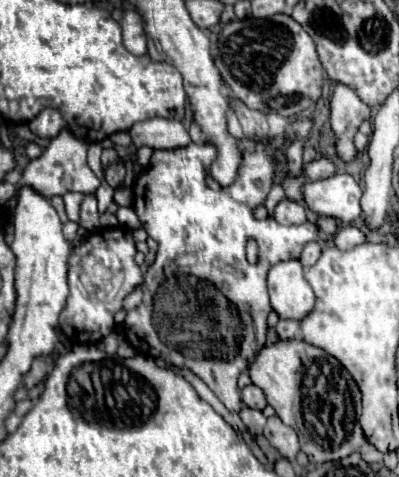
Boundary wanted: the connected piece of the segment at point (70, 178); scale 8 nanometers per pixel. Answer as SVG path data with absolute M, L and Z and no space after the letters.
M62 128L60 134L50 140L44 154L30 160L30 164L24 168L22 178L16 184L16 188L28 184L34 190L38 190L40 194L44 194L46 198L56 196L56 194L66 194L66 192L82 192L82 194L96 192L100 182L94 172L88 168L86 152L88 152L88 142L76 138L68 128Z

